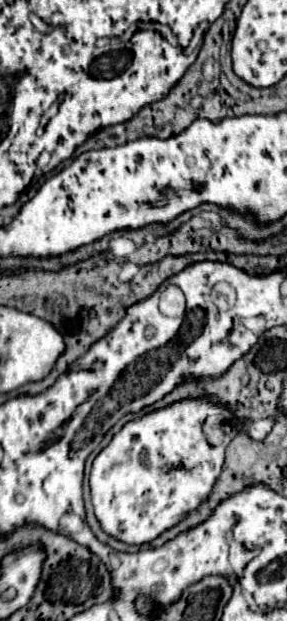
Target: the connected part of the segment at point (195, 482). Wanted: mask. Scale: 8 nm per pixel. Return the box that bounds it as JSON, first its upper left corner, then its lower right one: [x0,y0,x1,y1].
[89,397,225,545]

